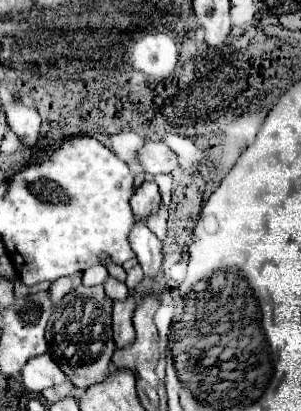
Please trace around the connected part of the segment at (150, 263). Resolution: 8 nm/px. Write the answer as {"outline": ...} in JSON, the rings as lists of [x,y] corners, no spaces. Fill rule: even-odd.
{"outline":[[[137,220],[129,234],[129,242],[133,252],[137,254],[145,278],[155,278],[161,272],[161,262],[163,262],[161,240],[147,228],[143,220]]]}

